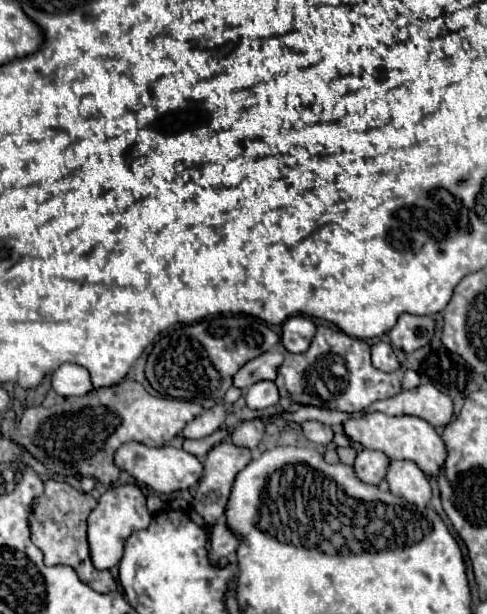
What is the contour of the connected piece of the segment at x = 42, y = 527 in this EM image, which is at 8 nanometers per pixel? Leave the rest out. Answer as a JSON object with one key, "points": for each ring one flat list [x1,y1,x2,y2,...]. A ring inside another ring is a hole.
{"points":[[55,479,45,481,45,491,35,497,31,511,29,511,29,529,31,541,45,553,45,563,55,565,63,563,77,571,79,579,87,583,91,589,99,593,115,591,117,581,109,571,99,571,93,567,91,551,87,543,87,517,97,507,97,501,89,493,81,493,67,483,59,483]]}

